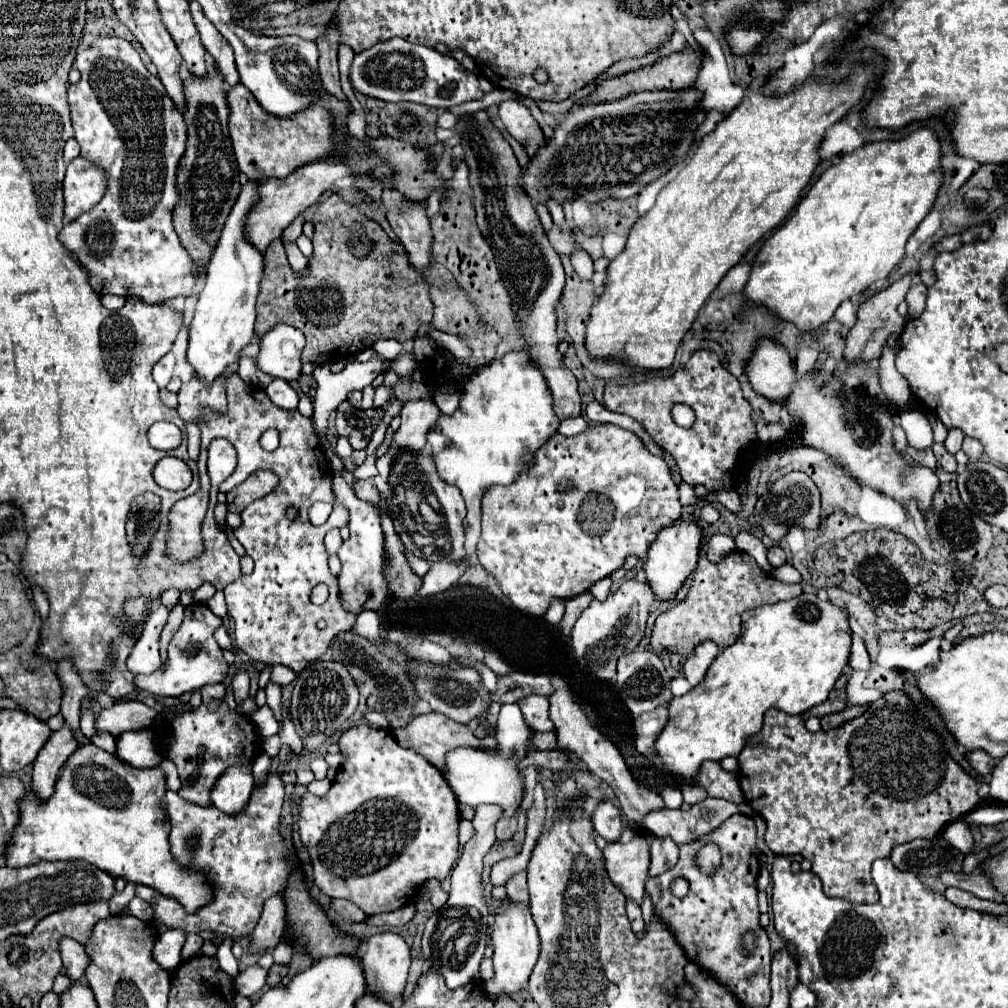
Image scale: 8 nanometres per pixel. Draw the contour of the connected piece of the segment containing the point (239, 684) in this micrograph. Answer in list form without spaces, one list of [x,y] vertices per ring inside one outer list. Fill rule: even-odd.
[[[237,671],[231,687],[233,687],[233,695],[235,695],[237,705],[241,705],[249,697],[249,675],[245,671]]]

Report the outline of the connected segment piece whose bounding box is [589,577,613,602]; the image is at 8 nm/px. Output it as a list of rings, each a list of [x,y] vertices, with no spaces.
[[[605,577],[605,579],[601,579],[601,581],[597,581],[597,583],[592,585],[589,591],[594,598],[603,602],[605,597],[609,595],[609,591],[611,591],[611,585],[613,585],[613,581],[609,577]]]

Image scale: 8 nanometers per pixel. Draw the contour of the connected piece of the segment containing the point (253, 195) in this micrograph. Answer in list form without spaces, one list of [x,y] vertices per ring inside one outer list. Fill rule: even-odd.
[[[251,181],[241,189],[237,203],[233,205],[233,211],[227,217],[223,235],[207,267],[207,279],[199,295],[195,317],[189,325],[187,361],[191,363],[195,375],[205,385],[211,385],[221,373],[225,373],[225,369],[239,359],[241,349],[249,345],[251,339],[255,337],[253,323],[255,323],[259,281],[263,275],[263,255],[245,239],[243,233],[245,219],[255,201],[257,201],[257,181]]]

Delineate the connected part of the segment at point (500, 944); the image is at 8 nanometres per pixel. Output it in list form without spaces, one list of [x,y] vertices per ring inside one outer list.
[[[505,899],[497,907],[497,915],[495,915],[491,929],[493,929],[491,931],[491,943],[493,943],[493,949],[495,949],[495,953],[493,953],[495,977],[485,983],[485,989],[493,997],[497,995],[497,991],[513,995],[527,985],[531,969],[535,967],[535,961],[539,957],[539,935],[537,935],[535,923],[531,919],[529,905]]]

